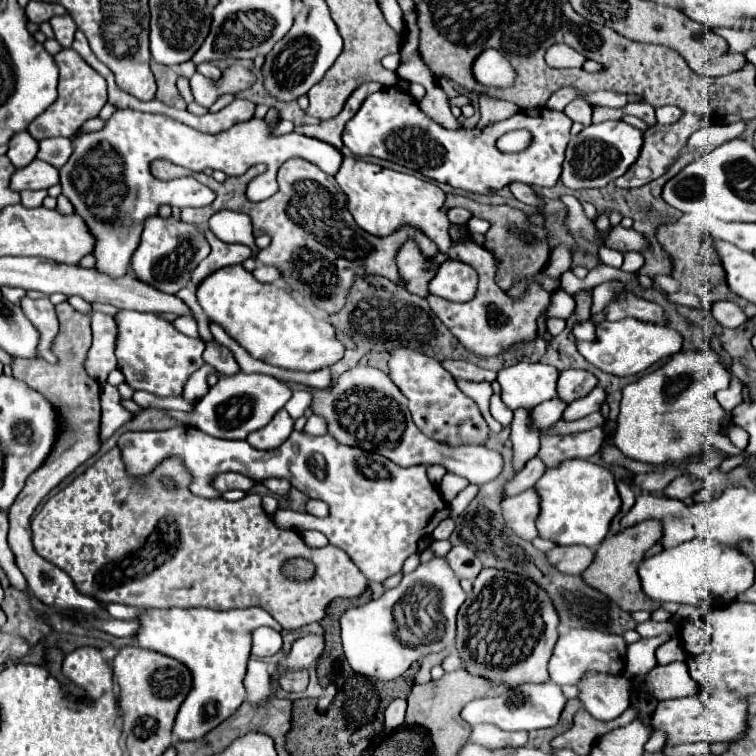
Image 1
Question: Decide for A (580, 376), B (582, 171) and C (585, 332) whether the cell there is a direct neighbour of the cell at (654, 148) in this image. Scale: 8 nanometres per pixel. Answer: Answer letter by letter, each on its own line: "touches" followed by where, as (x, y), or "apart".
A: apart
B: touches (635, 161)
C: apart

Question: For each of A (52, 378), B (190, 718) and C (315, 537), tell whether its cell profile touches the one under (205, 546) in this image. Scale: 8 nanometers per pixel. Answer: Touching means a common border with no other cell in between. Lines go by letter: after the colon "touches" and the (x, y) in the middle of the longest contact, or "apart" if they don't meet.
A: touches (58, 566)
B: touches (220, 610)
C: touches (311, 545)

